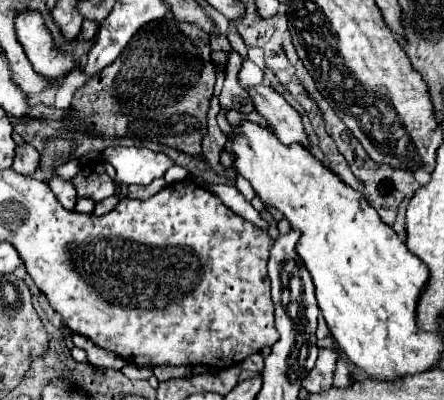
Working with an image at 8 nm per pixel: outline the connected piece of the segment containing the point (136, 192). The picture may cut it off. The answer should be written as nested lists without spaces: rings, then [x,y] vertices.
[[[158,178],[158,180],[152,182],[150,186],[128,186],[128,196],[130,196],[130,198],[140,198],[140,200],[144,200],[144,198],[150,198],[150,196],[154,196],[156,192],[160,192],[164,186],[166,186],[166,180],[164,180],[164,178]]]

